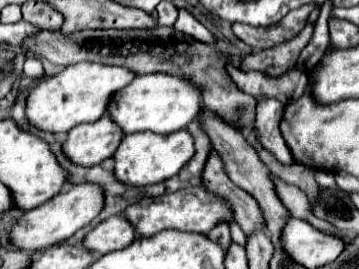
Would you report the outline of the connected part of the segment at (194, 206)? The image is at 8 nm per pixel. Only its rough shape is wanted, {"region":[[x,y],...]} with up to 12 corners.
{"region":[[187,187],[125,209],[141,237],[207,233],[231,221],[227,201]]}

